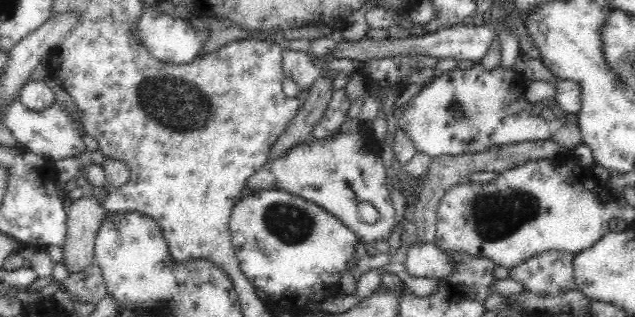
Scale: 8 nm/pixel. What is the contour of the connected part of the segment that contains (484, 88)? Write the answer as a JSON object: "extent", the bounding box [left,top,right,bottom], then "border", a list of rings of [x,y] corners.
{"extent":[400,61,551,158],"border":[[[478,61],[467,69],[457,67],[435,76],[430,85],[405,104],[400,128],[404,128],[411,137],[417,152],[427,154],[430,158],[462,154],[471,156],[495,147],[547,140],[551,138],[549,124],[539,115],[537,108],[525,98],[526,81],[522,72],[503,68],[500,64],[487,69]]]}

